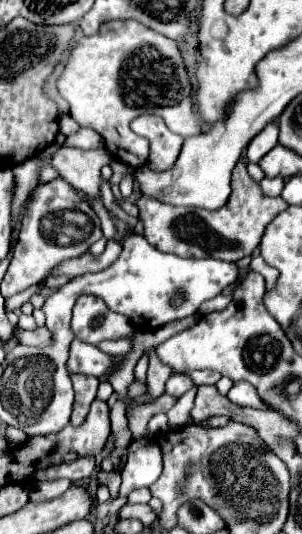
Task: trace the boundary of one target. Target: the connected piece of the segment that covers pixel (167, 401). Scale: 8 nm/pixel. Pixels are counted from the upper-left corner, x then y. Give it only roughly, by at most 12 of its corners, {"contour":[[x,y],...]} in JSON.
{"contour":[[169,394],[145,404],[127,404],[135,440],[143,438],[149,418],[167,412],[177,398]]}

